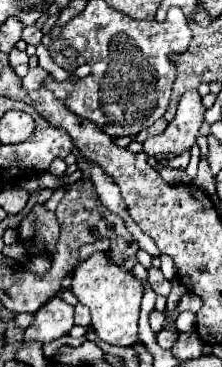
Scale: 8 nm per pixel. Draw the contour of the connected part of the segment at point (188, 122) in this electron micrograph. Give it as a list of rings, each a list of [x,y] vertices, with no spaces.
[[[190,90],[182,94],[176,116],[168,122],[162,134],[148,138],[144,142],[144,152],[148,156],[156,156],[160,152],[172,152],[178,156],[186,152],[196,142],[200,124],[204,122],[204,112],[206,108],[202,106],[202,98],[198,90]]]

